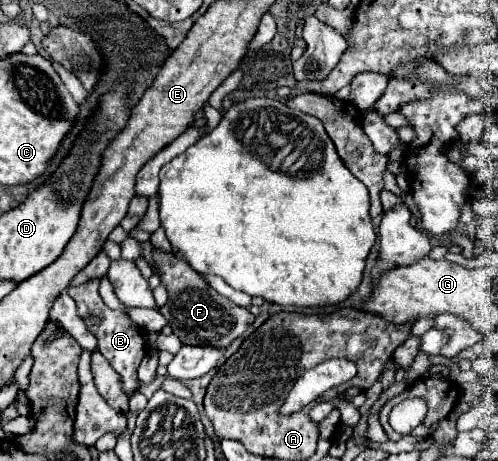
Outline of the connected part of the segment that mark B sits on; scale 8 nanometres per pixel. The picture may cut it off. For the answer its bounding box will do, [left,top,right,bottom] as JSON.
[68,280,146,398]

